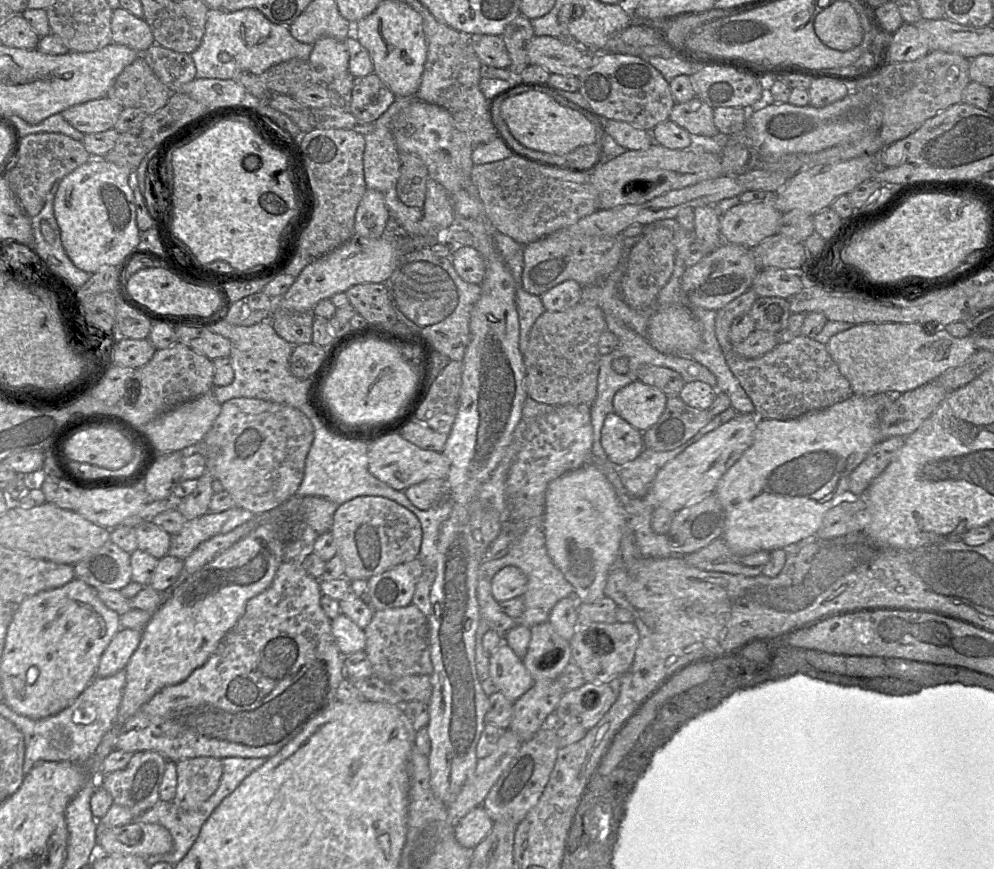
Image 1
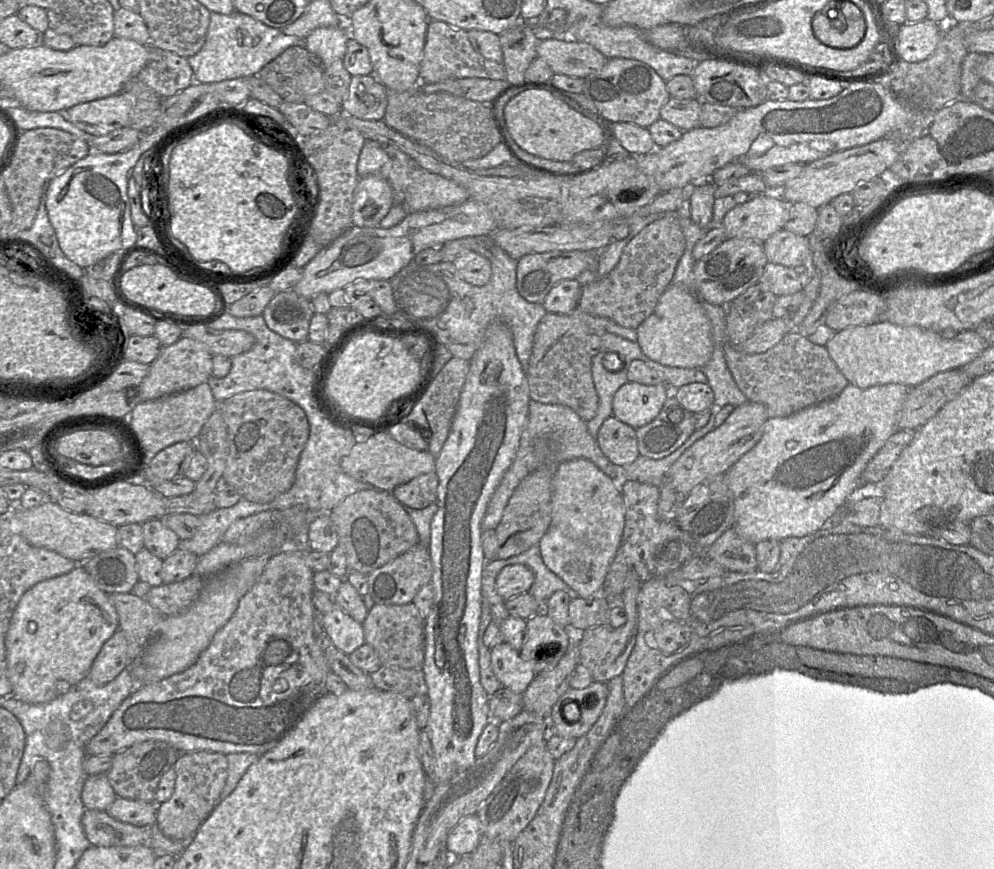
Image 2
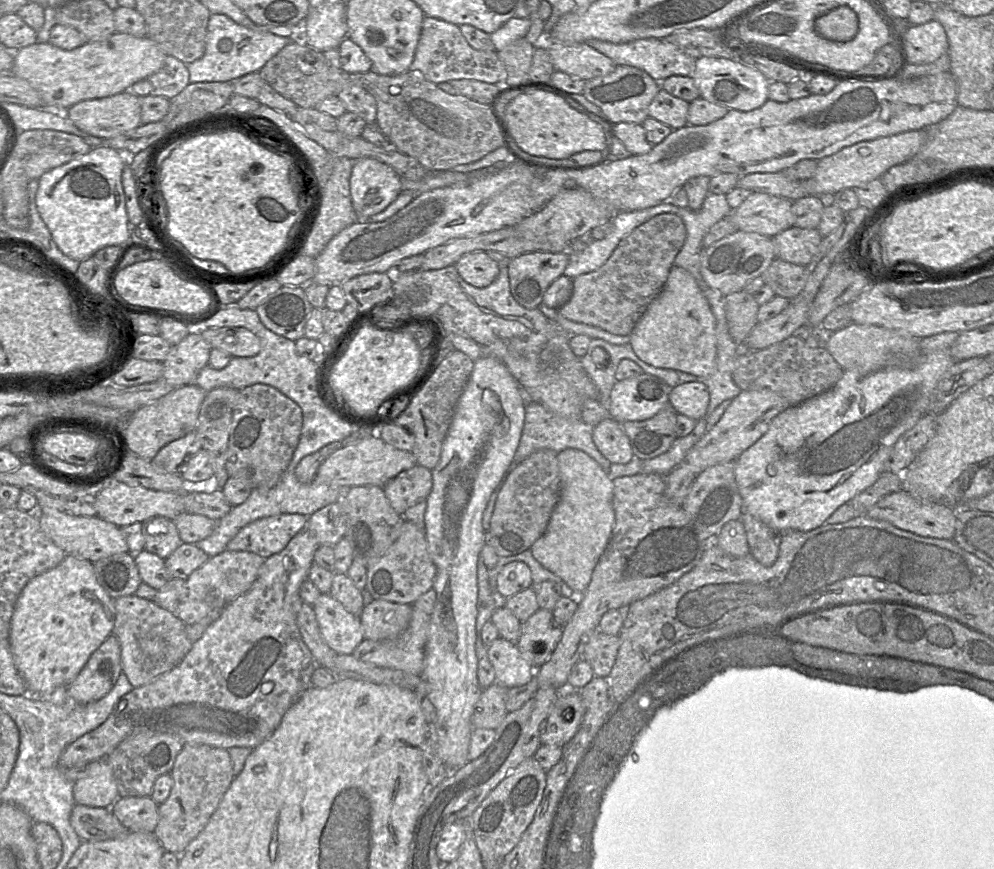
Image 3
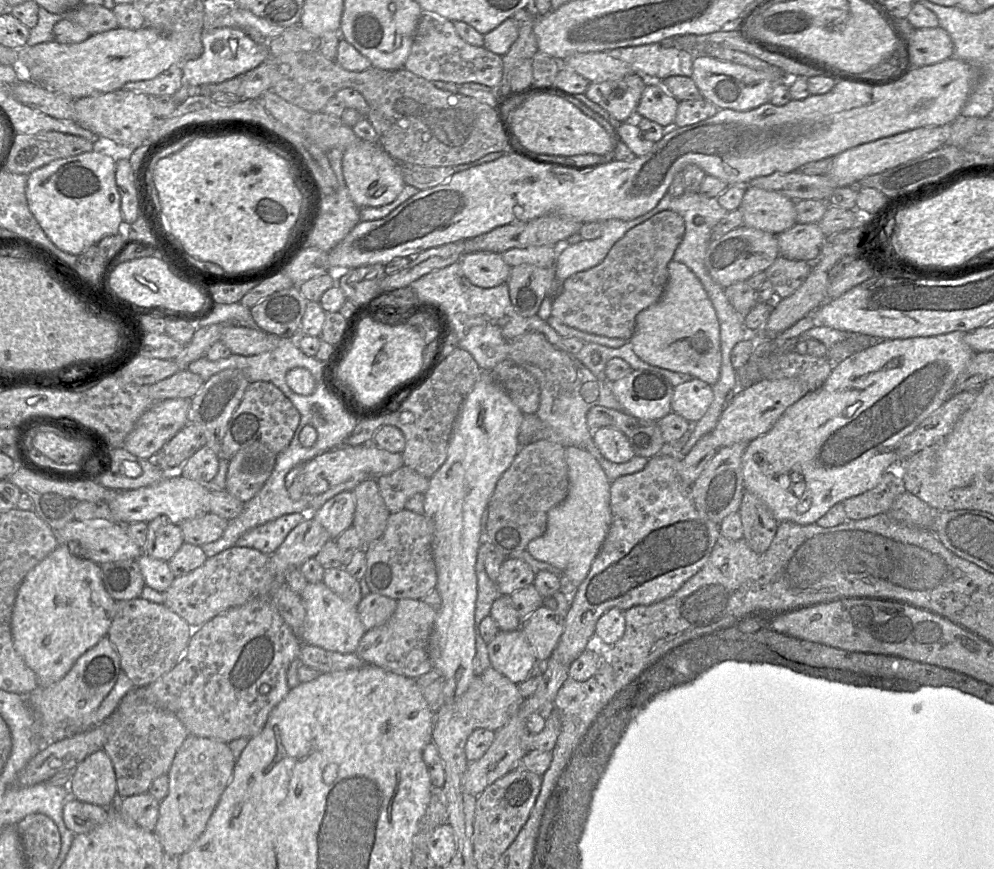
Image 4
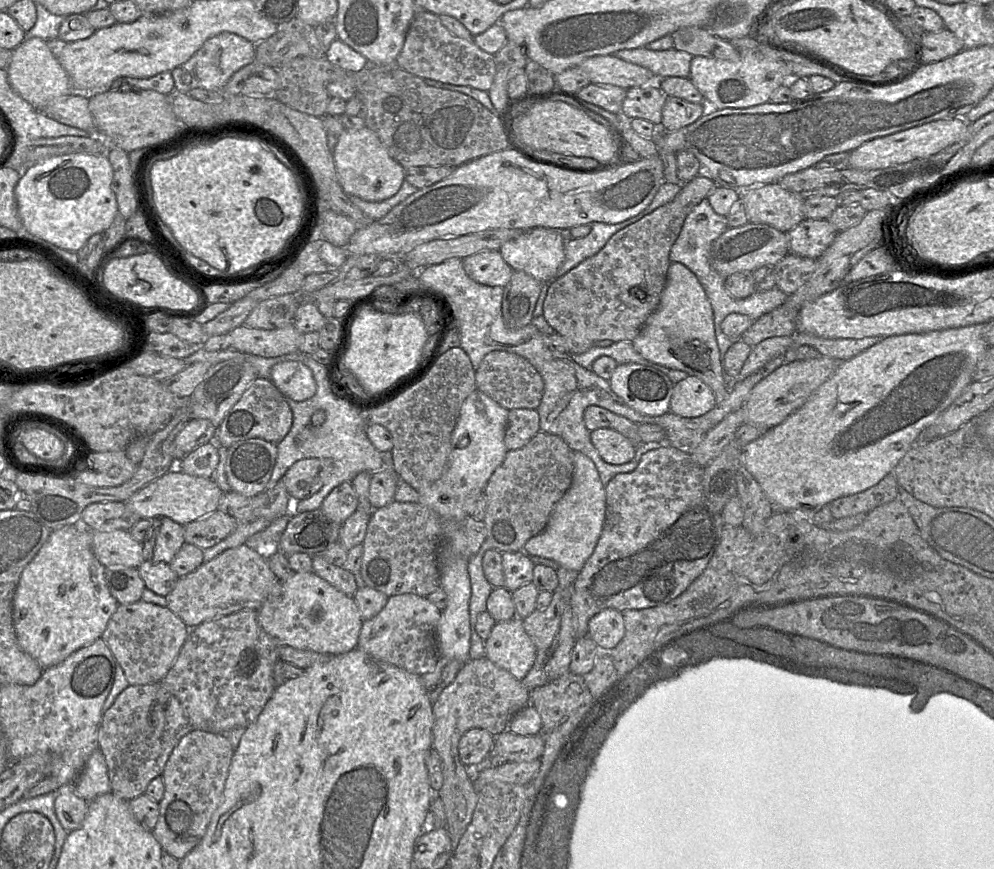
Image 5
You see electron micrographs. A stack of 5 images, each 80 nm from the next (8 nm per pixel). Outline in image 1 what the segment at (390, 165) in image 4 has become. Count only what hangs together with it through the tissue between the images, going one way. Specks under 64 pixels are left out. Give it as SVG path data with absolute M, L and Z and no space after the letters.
M367 189L357 207L354 235L377 239L384 235L389 211L383 194Z

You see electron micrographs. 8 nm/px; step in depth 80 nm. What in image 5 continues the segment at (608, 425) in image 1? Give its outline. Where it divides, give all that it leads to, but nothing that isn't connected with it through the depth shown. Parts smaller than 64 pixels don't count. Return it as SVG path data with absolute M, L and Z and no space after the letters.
M612 428L591 431L590 439L600 457L609 464L625 464L638 457L638 448Z

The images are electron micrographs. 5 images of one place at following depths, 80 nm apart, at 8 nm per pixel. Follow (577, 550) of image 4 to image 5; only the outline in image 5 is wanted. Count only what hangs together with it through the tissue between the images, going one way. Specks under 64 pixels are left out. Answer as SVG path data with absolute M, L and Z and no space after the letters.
M581 452L573 453L572 482L551 511L545 528L524 544L521 551L556 561L579 572L590 557L601 534L606 512L605 486L592 460Z

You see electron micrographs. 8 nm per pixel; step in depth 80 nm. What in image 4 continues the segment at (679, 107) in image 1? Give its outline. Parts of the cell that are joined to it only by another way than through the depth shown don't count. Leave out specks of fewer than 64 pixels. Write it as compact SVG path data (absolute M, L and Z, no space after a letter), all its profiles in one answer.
M649 81L636 108L635 118L644 117L668 129L674 127L678 104L679 101L661 85L661 81Z

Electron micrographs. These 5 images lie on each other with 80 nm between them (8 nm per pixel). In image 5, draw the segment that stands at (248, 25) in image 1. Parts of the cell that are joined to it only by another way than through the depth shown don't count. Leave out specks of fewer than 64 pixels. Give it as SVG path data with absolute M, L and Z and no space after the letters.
M229 32L209 38L187 62L171 71L175 90L181 93L188 93L195 88L223 91L223 87L233 74L254 60L256 45Z

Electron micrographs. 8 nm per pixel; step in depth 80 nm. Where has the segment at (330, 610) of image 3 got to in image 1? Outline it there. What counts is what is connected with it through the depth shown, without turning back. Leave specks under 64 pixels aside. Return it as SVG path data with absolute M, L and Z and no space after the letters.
M343 613L331 620L331 629L338 649L343 656L365 650L364 630Z

